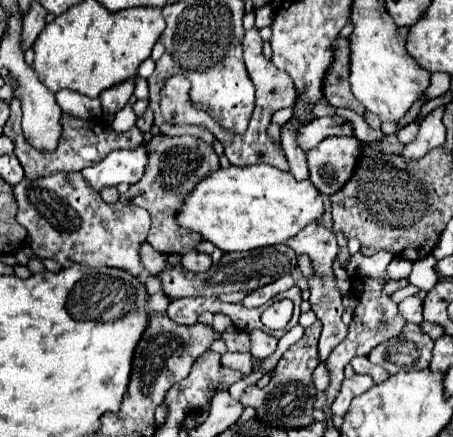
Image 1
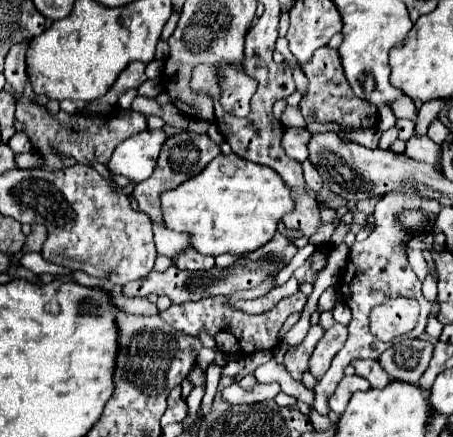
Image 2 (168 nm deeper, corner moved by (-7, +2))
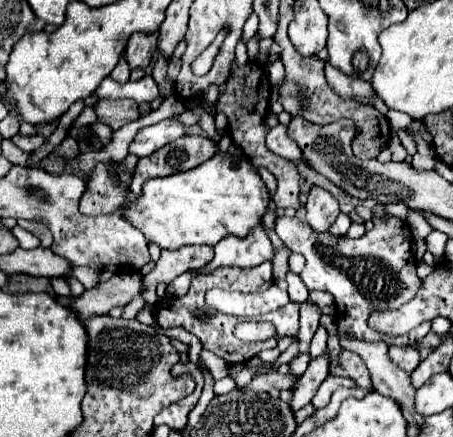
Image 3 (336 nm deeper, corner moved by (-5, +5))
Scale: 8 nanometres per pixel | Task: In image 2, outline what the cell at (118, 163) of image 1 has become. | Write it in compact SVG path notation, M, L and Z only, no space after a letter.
M147 129L141 131L139 135L131 135L131 139L125 139L113 151L113 157L109 159L109 169L113 173L125 175L127 179L133 179L135 183L145 181L155 169L165 139L167 133L163 129L157 131Z

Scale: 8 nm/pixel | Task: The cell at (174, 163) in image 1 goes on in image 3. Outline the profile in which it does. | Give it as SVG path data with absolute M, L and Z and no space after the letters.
M183 136L155 154L141 158L133 172L131 192L139 198L143 184L151 178L163 178L177 172L191 170L205 160L209 160L217 152L217 144L205 136Z

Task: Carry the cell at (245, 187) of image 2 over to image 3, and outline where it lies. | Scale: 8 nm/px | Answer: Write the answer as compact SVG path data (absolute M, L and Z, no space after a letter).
M217 152L193 170L147 180L141 198L129 204L125 216L149 242L177 250L181 246L215 246L225 236L243 238L261 224L269 204L271 192L249 160L233 162L231 154Z

